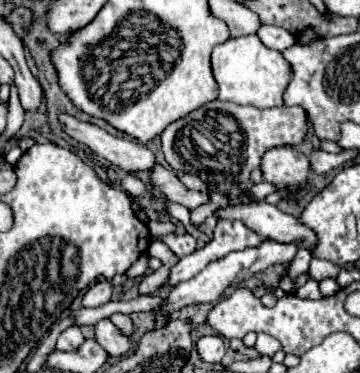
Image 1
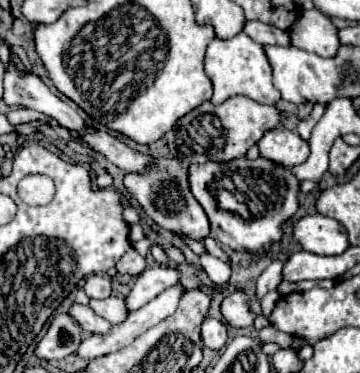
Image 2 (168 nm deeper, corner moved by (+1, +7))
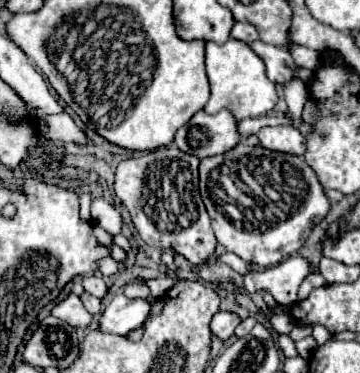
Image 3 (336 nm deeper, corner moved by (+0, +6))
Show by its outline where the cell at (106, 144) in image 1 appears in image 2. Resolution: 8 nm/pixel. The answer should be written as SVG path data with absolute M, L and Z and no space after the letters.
M10 63L6 75L4 75L4 103L10 107L28 107L34 111L42 111L50 117L54 117L62 127L88 133L96 131L92 125L88 125L74 107L66 105L62 99L58 99L40 77L26 71L26 77L22 77L14 65Z

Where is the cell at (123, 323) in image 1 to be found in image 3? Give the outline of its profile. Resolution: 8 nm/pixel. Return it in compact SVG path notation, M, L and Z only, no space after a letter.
M83 292L79 298L81 298L83 306L87 308L87 312L91 312L91 314L101 314L101 300L99 300L99 298L95 298L95 296L87 294L87 292Z

